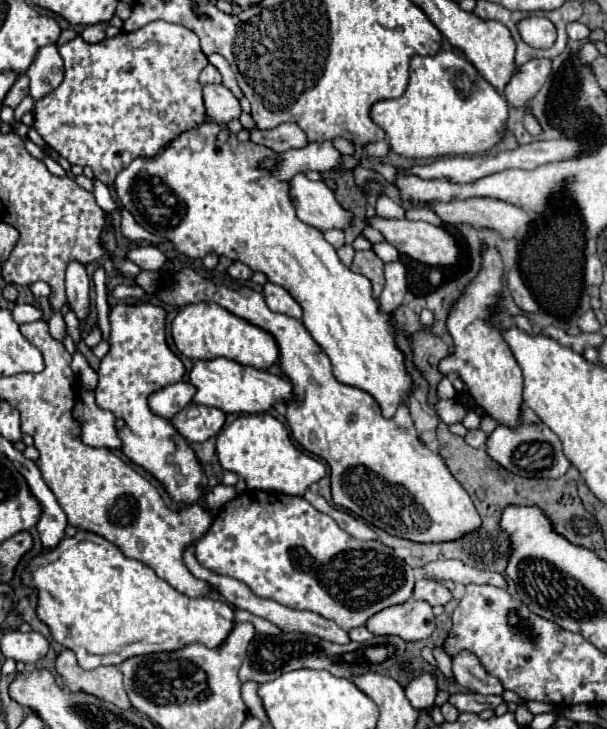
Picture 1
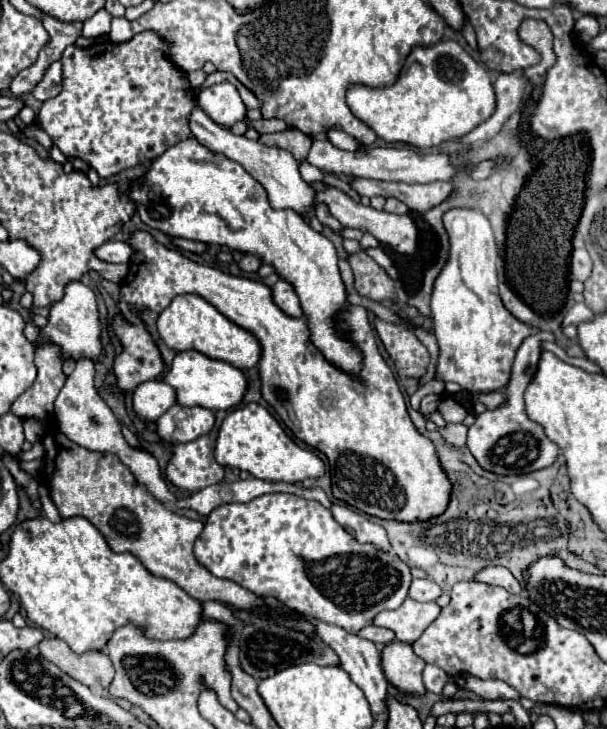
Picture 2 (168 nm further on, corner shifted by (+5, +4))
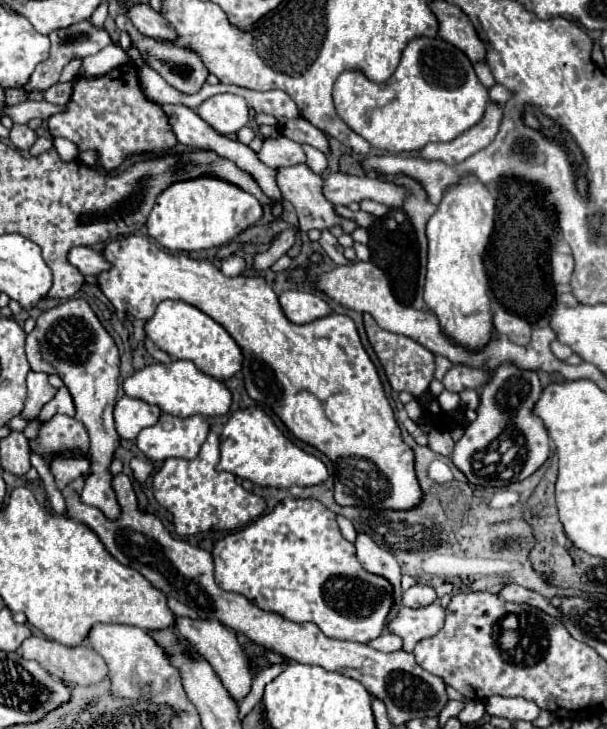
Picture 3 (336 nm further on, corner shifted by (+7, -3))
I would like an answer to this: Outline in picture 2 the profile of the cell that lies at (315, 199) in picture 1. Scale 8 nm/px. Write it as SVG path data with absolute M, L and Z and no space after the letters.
M195 106L191 110L189 130L191 130L193 138L199 144L207 146L213 152L225 154L229 160L239 162L267 190L271 208L275 208L275 210L291 208L291 210L295 210L295 212L301 214L301 212L307 212L313 206L313 194L315 194L315 190L301 178L299 164L297 164L297 160L293 158L291 152L287 152L283 148L275 148L275 146L269 148L269 146L261 144L259 140L249 140L245 136L235 136L229 128L223 128L223 126L215 124L199 106Z

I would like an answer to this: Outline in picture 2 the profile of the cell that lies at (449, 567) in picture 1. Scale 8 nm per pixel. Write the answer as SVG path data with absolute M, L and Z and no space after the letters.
M489 566L489 568L481 570L475 578L477 578L477 582L501 586L511 594L523 594L523 586L519 584L519 580L509 570L505 570L503 566Z

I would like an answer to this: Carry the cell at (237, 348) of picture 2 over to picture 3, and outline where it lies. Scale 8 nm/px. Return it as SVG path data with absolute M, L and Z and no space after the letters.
M161 301L155 315L145 323L147 337L173 359L191 359L203 373L215 379L229 379L243 365L243 353L233 337L209 315L185 301Z

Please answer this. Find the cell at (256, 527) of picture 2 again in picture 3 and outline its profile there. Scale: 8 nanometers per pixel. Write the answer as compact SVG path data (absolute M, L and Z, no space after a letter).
M285 497L269 513L213 541L211 555L215 563L215 581L219 587L241 593L259 609L277 613L283 619L297 623L311 621L327 637L367 643L383 633L391 605L395 605L391 583L385 577L367 573L363 565L359 565L353 543L349 543L337 527L335 513L317 499Z

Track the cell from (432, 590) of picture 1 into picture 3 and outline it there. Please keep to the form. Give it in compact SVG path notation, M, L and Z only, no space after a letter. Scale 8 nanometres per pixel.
M417 583L417 585L413 585L411 589L407 589L403 593L403 599L401 601L403 601L405 607L417 609L417 607L425 607L425 605L435 603L437 601L437 595L435 595L435 589L431 589L431 585Z

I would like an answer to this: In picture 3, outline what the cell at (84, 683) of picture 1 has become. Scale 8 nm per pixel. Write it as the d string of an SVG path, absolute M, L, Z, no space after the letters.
M29 637L21 645L21 655L41 663L55 677L75 685L97 685L107 677L107 663L91 645L69 649L57 641Z

